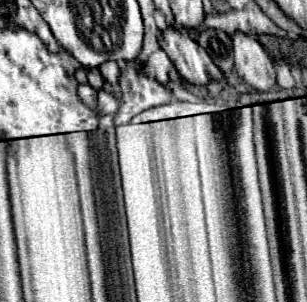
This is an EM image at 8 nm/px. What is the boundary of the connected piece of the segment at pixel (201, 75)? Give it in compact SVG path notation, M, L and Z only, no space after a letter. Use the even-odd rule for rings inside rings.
M172 26L162 30L160 48L174 62L178 74L192 84L208 84L210 78L222 78L220 68L210 60L204 48L200 48L186 32Z

